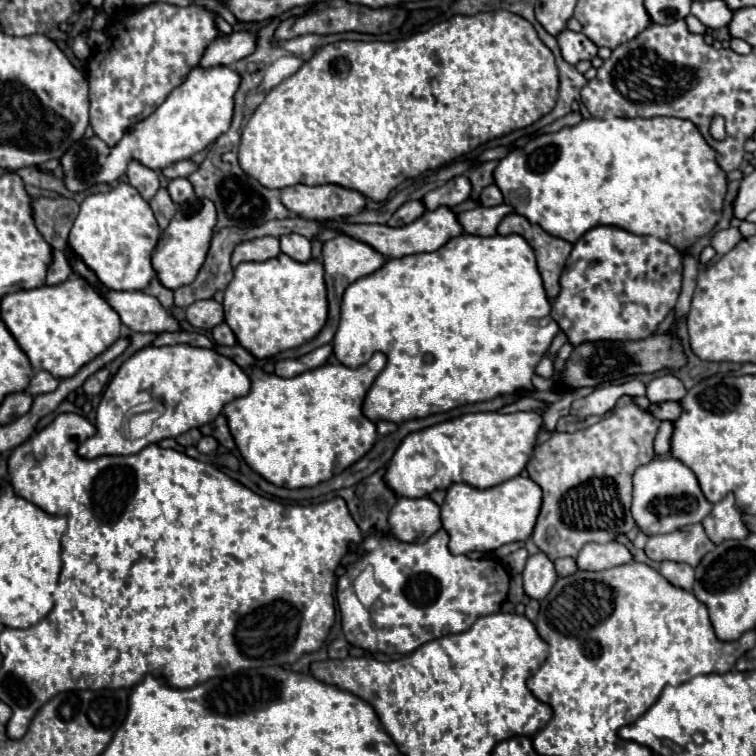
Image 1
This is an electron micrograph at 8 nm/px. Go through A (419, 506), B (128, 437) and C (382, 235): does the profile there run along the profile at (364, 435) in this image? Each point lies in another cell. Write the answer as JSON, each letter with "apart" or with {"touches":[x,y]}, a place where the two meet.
{"A":"apart","B":{"touches":[240,396]},"C":"apart"}

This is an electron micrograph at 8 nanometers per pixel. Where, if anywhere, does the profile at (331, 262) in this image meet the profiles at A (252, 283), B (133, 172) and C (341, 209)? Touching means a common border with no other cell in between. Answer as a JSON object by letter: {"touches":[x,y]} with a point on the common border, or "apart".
{"A":{"touches":[326,297]},"B":"apart","C":"apart"}

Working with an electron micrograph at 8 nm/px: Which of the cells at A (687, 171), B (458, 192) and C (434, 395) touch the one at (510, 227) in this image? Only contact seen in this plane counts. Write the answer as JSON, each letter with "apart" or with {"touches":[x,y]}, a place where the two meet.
{"A":{"touches":[542,227]},"B":"apart","C":{"touches":[535,258]}}

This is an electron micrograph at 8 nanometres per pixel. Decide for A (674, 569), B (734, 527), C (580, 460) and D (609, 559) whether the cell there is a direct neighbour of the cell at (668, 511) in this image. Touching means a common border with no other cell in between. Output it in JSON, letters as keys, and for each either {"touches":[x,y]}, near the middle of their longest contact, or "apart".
{"A":"apart","B":{"touches":[707,513]},"C":{"touches":[632,490]},"D":"apart"}

